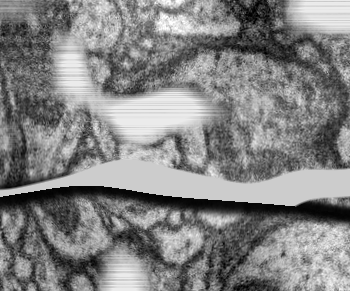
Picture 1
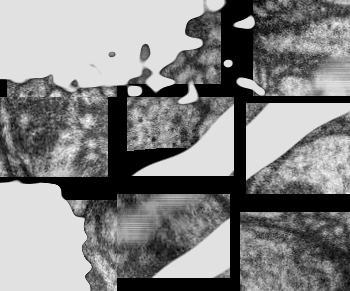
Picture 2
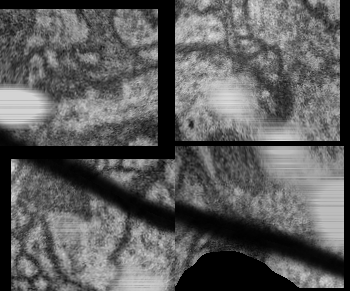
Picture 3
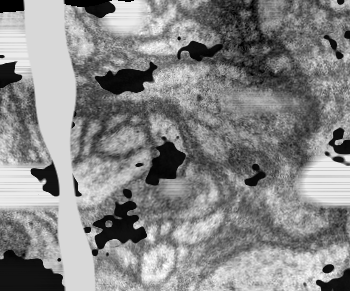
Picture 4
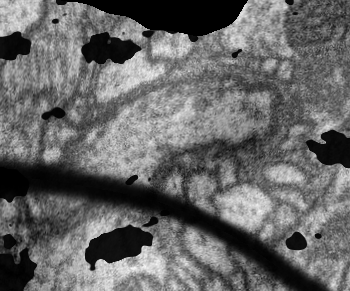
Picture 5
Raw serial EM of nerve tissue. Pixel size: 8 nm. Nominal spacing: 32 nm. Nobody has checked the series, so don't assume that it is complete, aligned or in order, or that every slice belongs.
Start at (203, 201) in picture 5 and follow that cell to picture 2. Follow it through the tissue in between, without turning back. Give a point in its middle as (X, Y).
(293, 86)

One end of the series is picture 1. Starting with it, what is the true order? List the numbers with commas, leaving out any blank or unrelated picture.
1, 4, 2, 3, 5

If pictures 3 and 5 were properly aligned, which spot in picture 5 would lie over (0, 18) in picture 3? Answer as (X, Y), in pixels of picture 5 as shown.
(325, 31)

